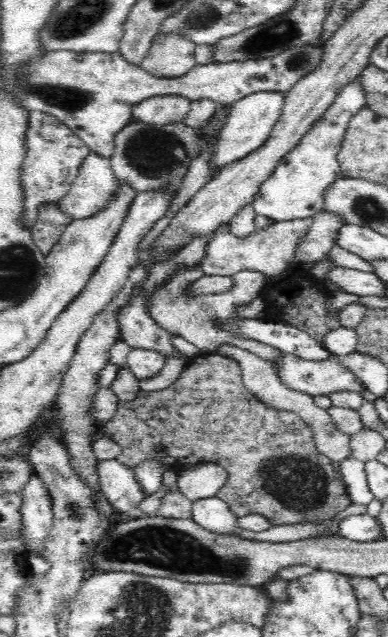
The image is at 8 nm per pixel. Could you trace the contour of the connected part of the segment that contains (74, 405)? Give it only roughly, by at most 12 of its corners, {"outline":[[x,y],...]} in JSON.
{"outline":[[137,263],[92,319],[54,400],[74,472],[106,519],[122,514],[99,488],[92,415],[98,372],[122,340],[116,319],[148,281]]}

